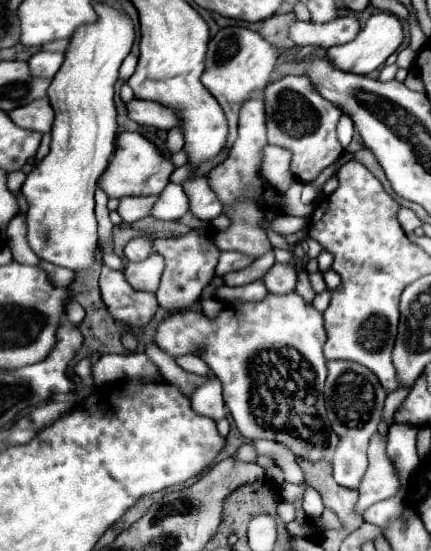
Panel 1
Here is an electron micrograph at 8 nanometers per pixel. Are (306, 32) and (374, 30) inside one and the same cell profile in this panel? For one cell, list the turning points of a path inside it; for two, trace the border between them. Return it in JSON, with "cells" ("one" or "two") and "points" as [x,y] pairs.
{"cells":"two","points":[[326,50],[335,45],[344,45],[349,41],[353,41],[362,28]]}

